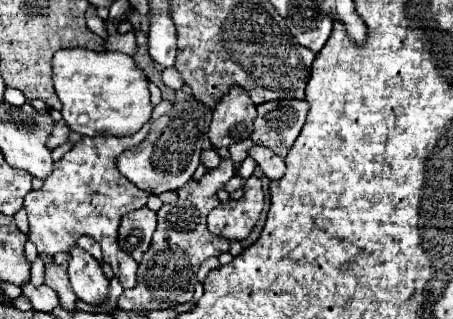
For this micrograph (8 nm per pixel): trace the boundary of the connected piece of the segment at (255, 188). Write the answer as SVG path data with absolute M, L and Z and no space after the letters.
M250 176L244 184L244 196L240 200L228 200L226 204L218 204L210 216L208 216L208 230L220 238L226 238L226 240L244 240L250 236L252 228L256 226L258 218L260 218L260 212L262 212L262 206L264 206L264 192L262 192L262 184L256 176Z

